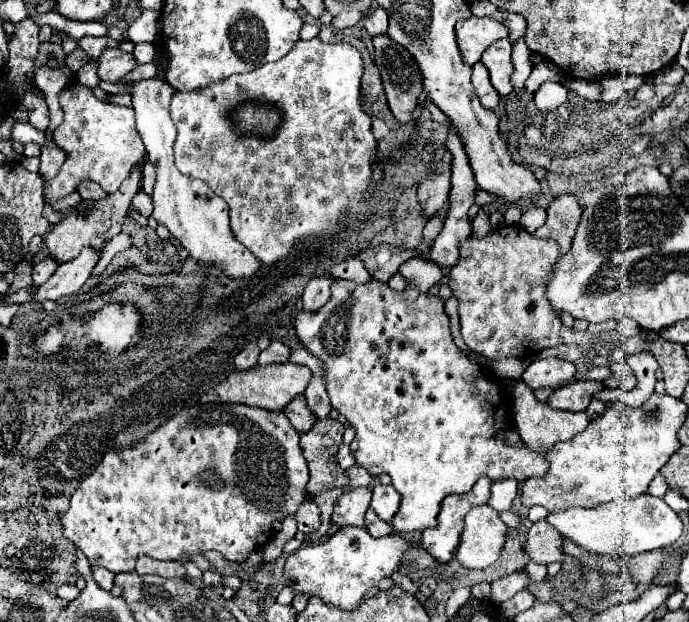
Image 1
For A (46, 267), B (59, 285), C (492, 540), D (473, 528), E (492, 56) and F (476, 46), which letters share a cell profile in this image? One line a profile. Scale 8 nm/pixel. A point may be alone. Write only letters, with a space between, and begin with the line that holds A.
A
B
C D
E
F

